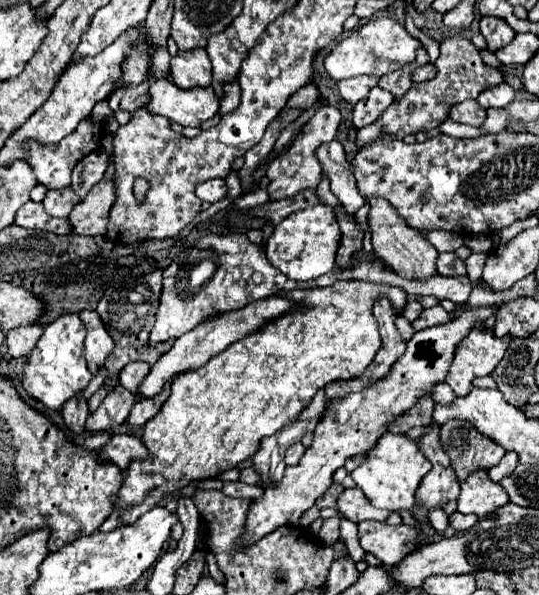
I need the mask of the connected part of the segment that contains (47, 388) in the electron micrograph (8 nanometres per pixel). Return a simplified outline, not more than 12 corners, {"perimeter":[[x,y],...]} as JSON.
{"perimeter":[[76,313],[46,325],[22,383],[50,409],[88,385]]}

